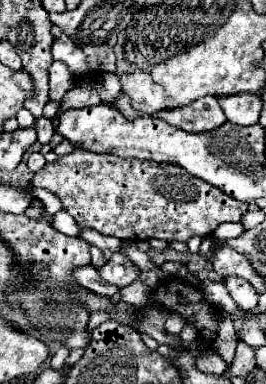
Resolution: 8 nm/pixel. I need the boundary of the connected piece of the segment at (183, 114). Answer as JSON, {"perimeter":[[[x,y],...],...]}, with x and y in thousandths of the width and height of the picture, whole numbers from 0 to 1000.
{"perimeter":[[[763,253],[695,273],[680,284],[635,284],[583,294],[583,305],[620,310],[635,326],[658,326],[711,346],[763,346],[831,331],[853,310],[808,253]]]}

